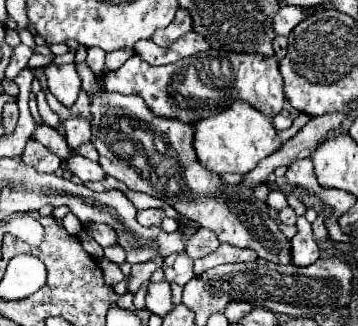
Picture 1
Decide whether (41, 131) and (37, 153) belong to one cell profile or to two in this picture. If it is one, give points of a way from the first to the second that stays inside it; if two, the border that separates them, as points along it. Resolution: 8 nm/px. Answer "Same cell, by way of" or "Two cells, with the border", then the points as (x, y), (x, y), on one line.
Two cells, with the border (31, 139), (44, 144), (50, 152), (56, 154), (63, 161)

